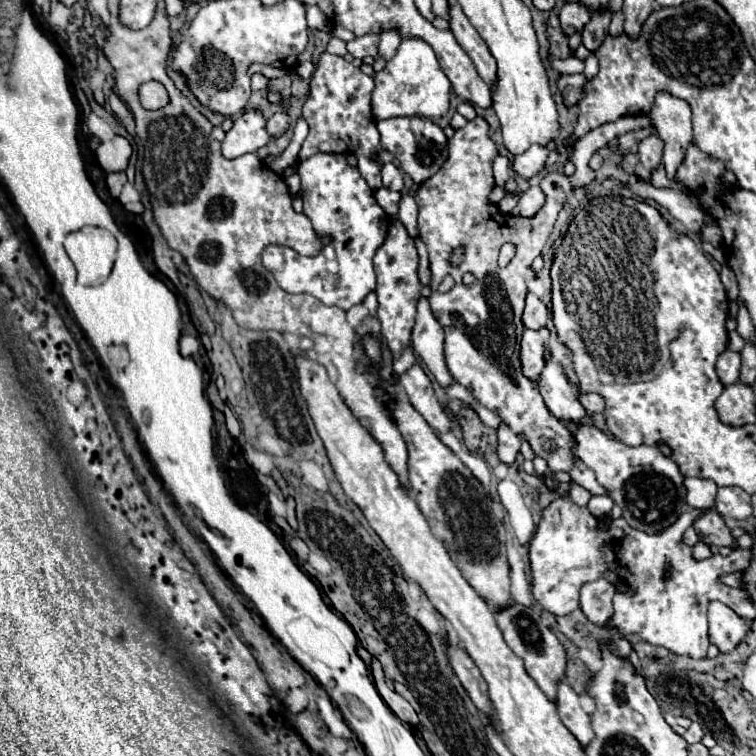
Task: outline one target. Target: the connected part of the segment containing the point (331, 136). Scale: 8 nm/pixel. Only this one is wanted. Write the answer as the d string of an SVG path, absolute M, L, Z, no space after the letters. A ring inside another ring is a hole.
M325 52L319 58L317 70L311 80L311 94L303 106L303 118L309 124L309 136L303 142L299 158L305 160L317 152L351 152L357 156L359 172L367 178L371 190L383 186L381 182L381 166L371 160L371 154L377 152L379 146L379 132L375 126L375 118L371 112L371 92L375 82L371 76L363 74L361 68L353 66L341 56L333 56Z

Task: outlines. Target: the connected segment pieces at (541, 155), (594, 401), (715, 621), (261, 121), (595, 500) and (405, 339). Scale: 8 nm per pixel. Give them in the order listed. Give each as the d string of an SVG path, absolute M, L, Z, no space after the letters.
M531 146L527 152L515 156L513 170L519 176L523 176L523 178L533 178L533 176L537 176L543 170L547 156L549 156L549 148L545 148L545 146Z
M581 394L579 400L583 402L583 406L585 406L585 410L589 414L595 414L595 412L603 412L605 410L605 402L603 402L603 398L599 394Z
M709 602L709 640L721 652L731 652L747 634L749 622L739 618L727 604Z
M245 112L233 122L233 128L227 132L223 146L225 158L239 158L243 154L257 152L263 148L271 136L265 130L265 118L261 112Z
M593 496L587 504L587 508L591 510L593 516L609 516L611 514L611 508L615 506L613 498L611 496Z
M389 226L387 238L377 250L375 258L375 274L377 274L377 298L379 298L379 310L377 318L381 320L381 332L385 336L385 342L393 356L397 358L403 348L411 344L411 328L415 324L415 306L421 296L421 282L417 278L417 266L419 266L419 256L417 248L413 244L413 238L407 234L405 226Z

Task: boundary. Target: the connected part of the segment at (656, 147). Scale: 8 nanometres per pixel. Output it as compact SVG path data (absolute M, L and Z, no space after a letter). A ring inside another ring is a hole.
M647 136L639 144L639 160L647 170L655 170L661 164L663 156L663 140L659 136Z

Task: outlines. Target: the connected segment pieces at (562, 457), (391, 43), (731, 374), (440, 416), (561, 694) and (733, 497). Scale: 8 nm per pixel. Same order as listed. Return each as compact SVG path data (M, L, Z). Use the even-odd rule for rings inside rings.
M477 116L465 128L455 130L455 136L449 140L447 162L441 166L441 170L435 176L425 180L415 194L415 202L419 206L419 226L417 228L419 228L421 240L427 244L429 262L431 262L431 284L429 286L431 286L433 294L431 294L429 302L431 302L431 310L433 310L435 318L441 322L441 326L445 330L445 360L447 360L447 368L449 368L451 376L459 384L463 384L467 390L471 390L473 398L479 404L483 404L489 410L493 410L495 414L499 414L503 418L503 422L507 422L507 426L511 426L513 432L517 432L521 438L525 438L531 444L533 452L541 458L545 458L549 468L555 472L571 472L571 468L575 464L575 454L571 454L571 450L575 450L575 438L571 438L571 430L567 430L567 426L559 418L555 418L551 414L551 410L547 410L543 396L539 394L539 386L535 386L535 380L527 378L521 368L521 338L523 338L523 330L525 330L521 316L523 316L525 298L527 298L527 278L537 276L537 272L531 268L531 264L537 256L541 256L541 250L547 244L547 238L555 228L557 216L563 210L565 200L571 196L571 192L575 188L585 188L591 182L595 182L595 170L589 168L589 158L593 156L593 152L607 146L607 142L611 138L625 134L629 130L649 126L649 124L651 124L651 120L647 116L625 116L625 118L619 118L617 122L603 124L595 130L591 130L589 134L585 134L583 138L579 138L569 156L569 162L573 162L577 166L575 174L565 176L561 172L549 172L541 180L541 190L547 198L543 208L537 214L525 218L525 216L505 214L495 204L489 202L489 194L495 188L491 164L493 164L493 158L497 156L497 146L489 138L489 124L481 116ZM507 242L513 242L517 246L517 254L505 268L499 268L497 256L499 256L501 246ZM455 248L463 248L463 260L453 266L451 252ZM445 274L451 274L455 278L455 288L449 290L447 294L439 294L437 286L445 278ZM465 274L473 274L477 278L477 282L471 286L465 286L463 284Z
M391 28L385 32L381 30L379 32L379 56L383 56L385 60L391 60L399 42L401 42L401 36L399 36L397 28Z
M725 350L719 360L717 360L717 374L719 374L719 380L729 386L729 384L735 384L739 380L739 366L741 366L741 354L739 352L731 352L731 350Z
M413 364L407 372L399 376L399 384L405 388L409 402L423 414L423 418L439 432L451 432L453 430L453 418L445 412L445 408L439 404L433 384L425 370L419 364Z
M561 680L557 684L557 710L561 722L575 734L575 738L581 742L581 746L589 744L595 738L595 732L591 728L589 714L583 712L579 704L577 692L567 684L567 680Z
M719 488L715 502L717 502L715 510L721 516L731 516L731 518L745 520L753 512L749 494L745 490L739 490L739 488Z

